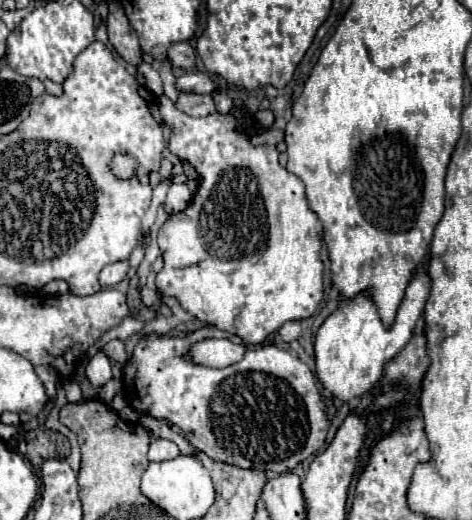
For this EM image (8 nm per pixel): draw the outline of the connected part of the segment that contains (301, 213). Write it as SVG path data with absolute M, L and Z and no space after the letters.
M169 99L159 101L159 113L161 113L165 125L171 127L171 137L169 137L171 153L177 155L179 159L191 163L199 175L199 189L197 189L191 205L181 213L171 215L159 231L159 247L163 251L163 261L165 261L163 269L157 273L159 293L161 295L171 293L171 297L175 297L181 303L181 307L187 313L191 313L193 317L197 317L201 323L229 331L233 335L239 335L247 345L263 343L271 333L275 333L287 321L293 321L293 319L301 321L301 319L311 317L323 299L323 261L321 261L323 225L321 225L319 217L313 213L313 209L309 209L303 181L279 165L279 151L275 145L253 145L251 137L241 129L241 121L233 113L223 115L223 113L215 111L215 113L209 113L207 117L189 117L183 111L179 111L175 107L175 103L171 103Z

